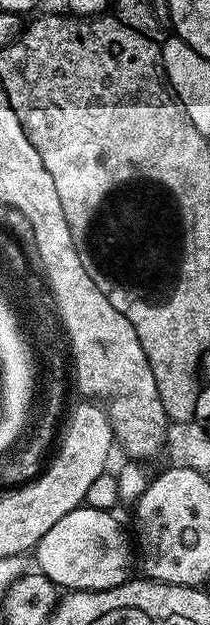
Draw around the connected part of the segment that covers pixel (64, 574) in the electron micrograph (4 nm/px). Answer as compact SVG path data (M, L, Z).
M89 505L74 508L65 514L41 538L33 550L38 571L46 574L56 587L68 591L96 592L113 589L130 579L133 546L112 511L94 509Z

